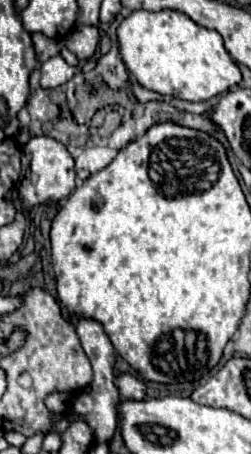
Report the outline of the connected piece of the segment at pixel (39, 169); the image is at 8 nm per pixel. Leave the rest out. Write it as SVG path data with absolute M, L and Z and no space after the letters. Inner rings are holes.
M34 136L24 146L24 150L28 150L32 154L30 168L38 176L32 186L20 186L24 208L42 204L42 202L60 202L60 200L68 198L72 194L72 190L76 188L76 168L74 168L74 158L68 154L66 146L50 136Z

